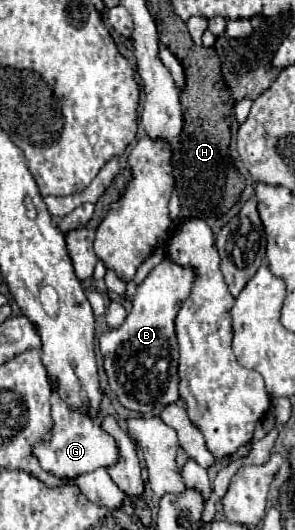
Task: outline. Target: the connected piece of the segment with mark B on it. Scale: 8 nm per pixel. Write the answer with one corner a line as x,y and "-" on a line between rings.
164,260
150,270
144,282
138,286
132,310
124,324
110,328
100,334
98,346
104,358
104,370
108,376
108,386
118,396
120,404
142,416
150,412
160,412
162,406
180,400
178,394
178,342
174,318
188,298
192,288
194,272
182,268
172,260

